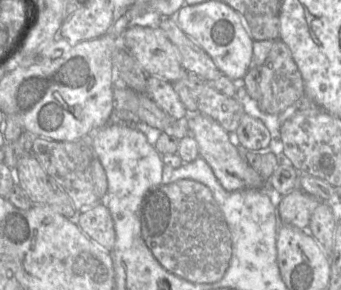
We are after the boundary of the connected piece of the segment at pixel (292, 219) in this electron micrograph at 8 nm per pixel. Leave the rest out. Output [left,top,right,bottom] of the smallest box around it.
[277,189,322,230]

